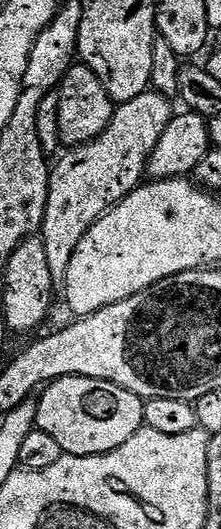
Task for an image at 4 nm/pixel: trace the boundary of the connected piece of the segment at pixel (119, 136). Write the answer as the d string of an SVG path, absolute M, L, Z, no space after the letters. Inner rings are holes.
M152 90L139 94L139 98L131 98L126 104L117 104L113 109L111 122L91 142L70 147L69 152L61 161L52 165L49 174L49 193L47 194L47 210L41 223L39 239L47 250L47 266L51 266L54 285L61 286L65 283L67 266L71 266L71 258L83 242L87 230L95 226L100 216L104 216L110 208L132 194L146 179L149 159L163 138L163 130L173 121L175 108L172 108L170 97L161 96Z

